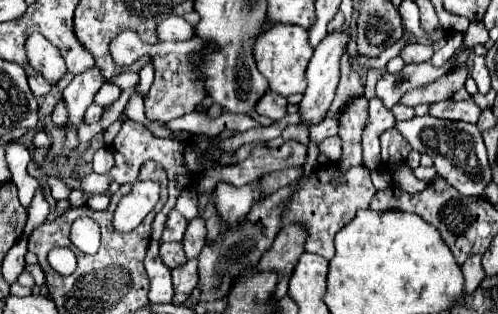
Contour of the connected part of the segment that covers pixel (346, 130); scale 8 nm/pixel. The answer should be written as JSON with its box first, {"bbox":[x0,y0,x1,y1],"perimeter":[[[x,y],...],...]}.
{"bbox":[338,96,368,172],"perimeter":[[[364,96],[352,100],[340,116],[340,134],[338,136],[342,138],[342,156],[338,160],[338,168],[342,168],[342,172],[346,172],[344,168],[354,168],[354,166],[362,164],[362,132],[364,132],[366,120],[368,120],[368,100]]]}

